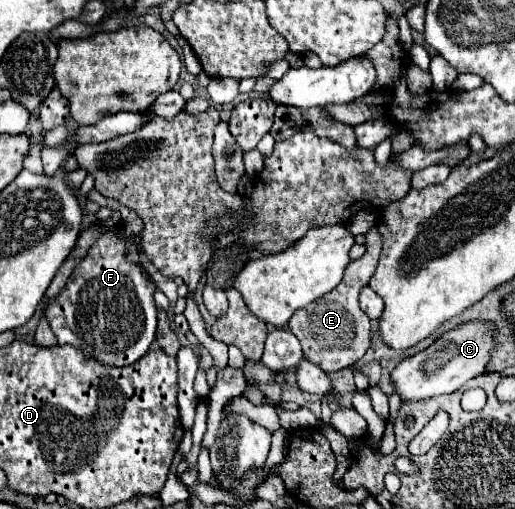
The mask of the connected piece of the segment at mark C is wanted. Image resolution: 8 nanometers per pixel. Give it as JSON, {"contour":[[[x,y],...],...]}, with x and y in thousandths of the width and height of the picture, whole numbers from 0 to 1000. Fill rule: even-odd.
{"contour":[[[909,631],[878,650],[858,654],[854,666],[847,666],[835,682],[773,713],[773,721],[761,733],[765,764],[777,772],[781,788],[816,788],[889,768],[913,745],[940,733],[944,717],[951,713],[951,697],[959,690],[959,650],[963,646],[951,635]]]}

